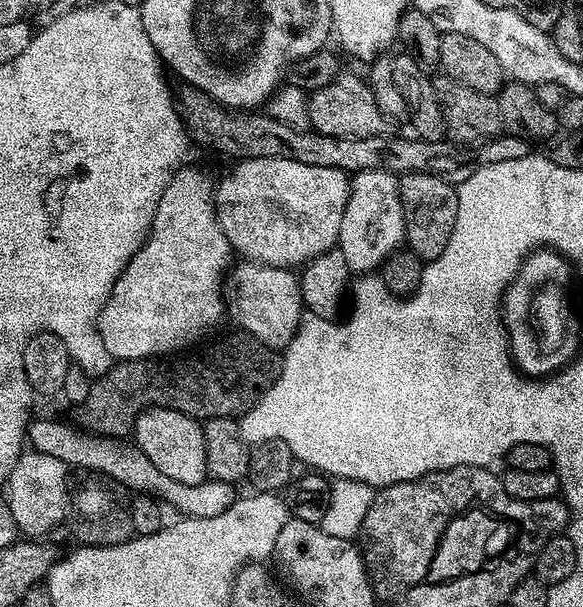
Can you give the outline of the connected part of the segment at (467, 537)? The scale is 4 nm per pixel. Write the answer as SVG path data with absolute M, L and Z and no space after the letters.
M477 506L461 508L461 516L453 516L447 522L447 534L443 534L443 544L439 544L439 556L431 566L429 580L445 580L455 574L473 574L483 570L483 566L489 566L493 562L503 562L513 566L515 556L521 554L521 540L523 540L523 524L513 518L511 514L505 514L501 506L497 506L493 512L479 510Z

